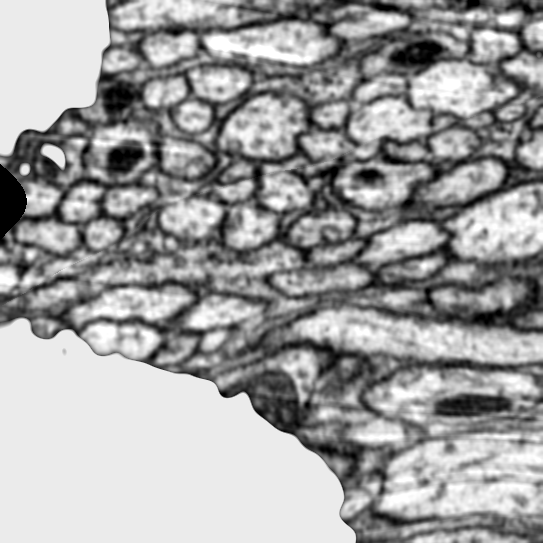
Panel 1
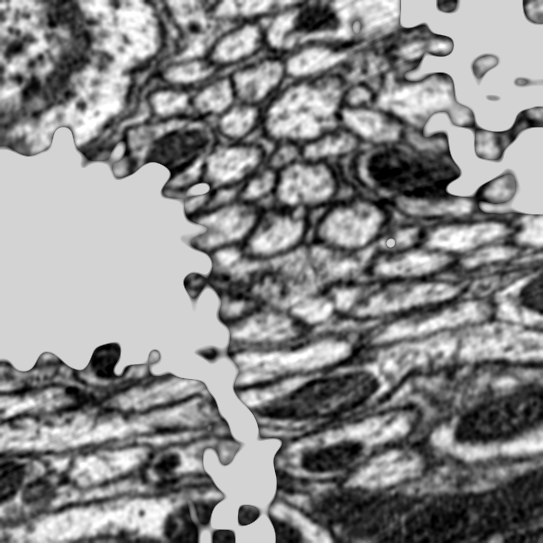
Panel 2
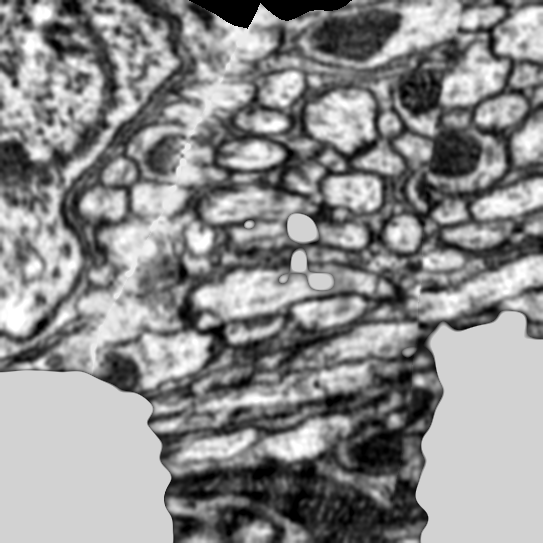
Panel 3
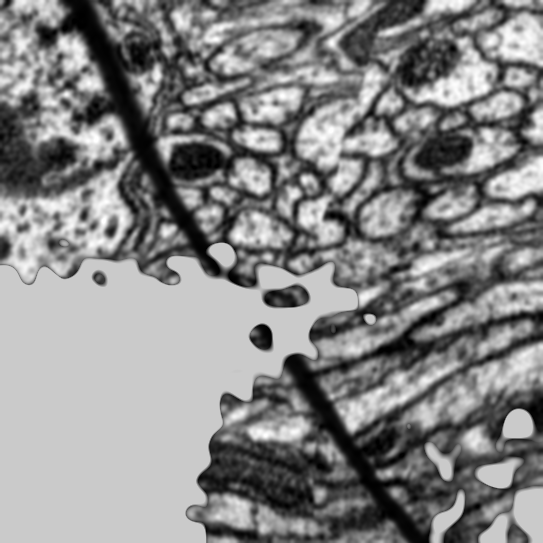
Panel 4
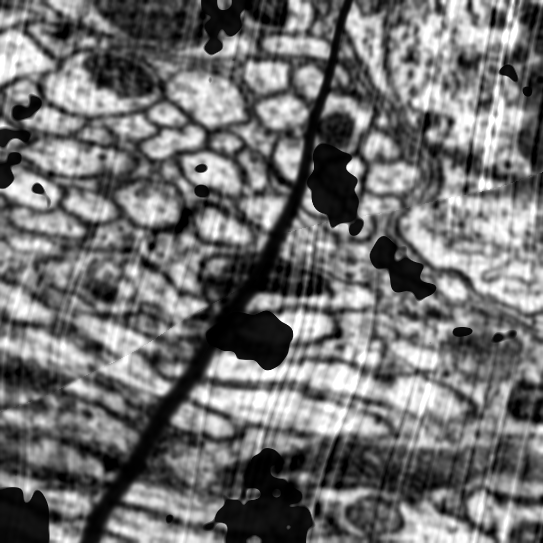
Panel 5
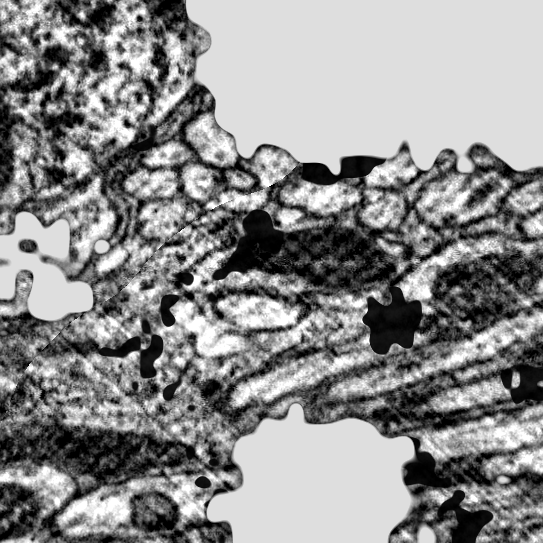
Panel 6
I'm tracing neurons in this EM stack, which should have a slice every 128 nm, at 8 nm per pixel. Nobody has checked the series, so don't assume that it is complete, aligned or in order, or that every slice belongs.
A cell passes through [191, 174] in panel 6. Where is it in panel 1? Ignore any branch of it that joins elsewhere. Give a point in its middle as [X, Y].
[85, 203]

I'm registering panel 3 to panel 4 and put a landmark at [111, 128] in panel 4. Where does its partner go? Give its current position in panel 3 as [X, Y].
[60, 141]

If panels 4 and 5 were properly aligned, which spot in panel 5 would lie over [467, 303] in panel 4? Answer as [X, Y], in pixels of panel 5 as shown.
[98, 325]

